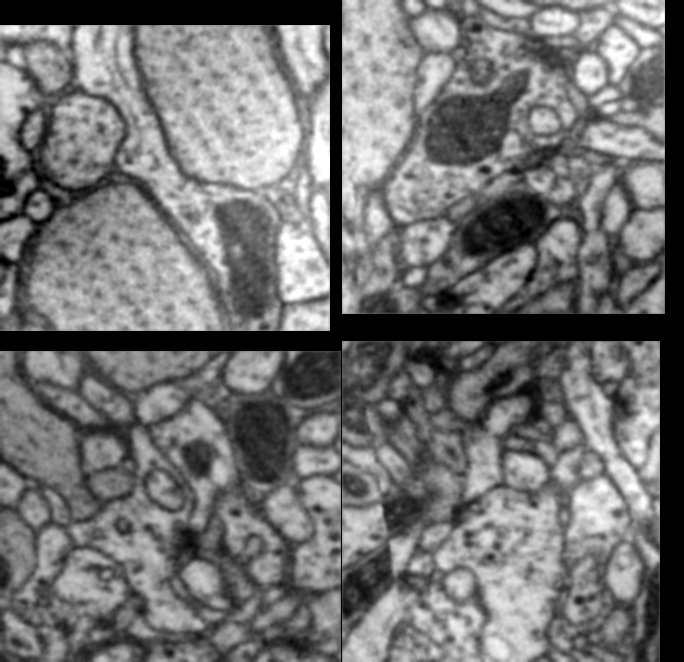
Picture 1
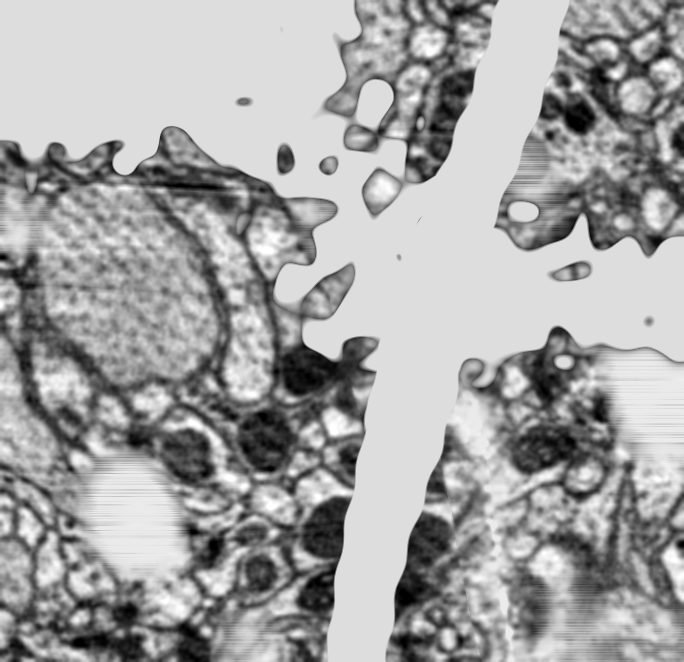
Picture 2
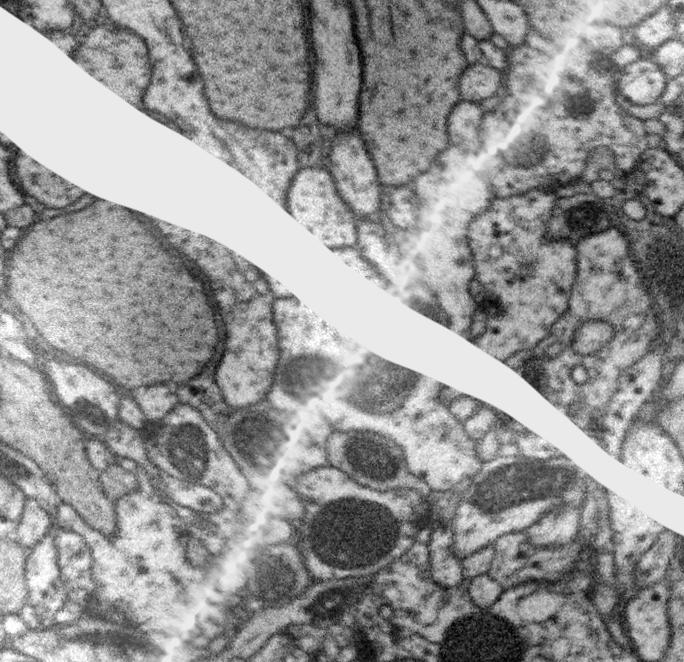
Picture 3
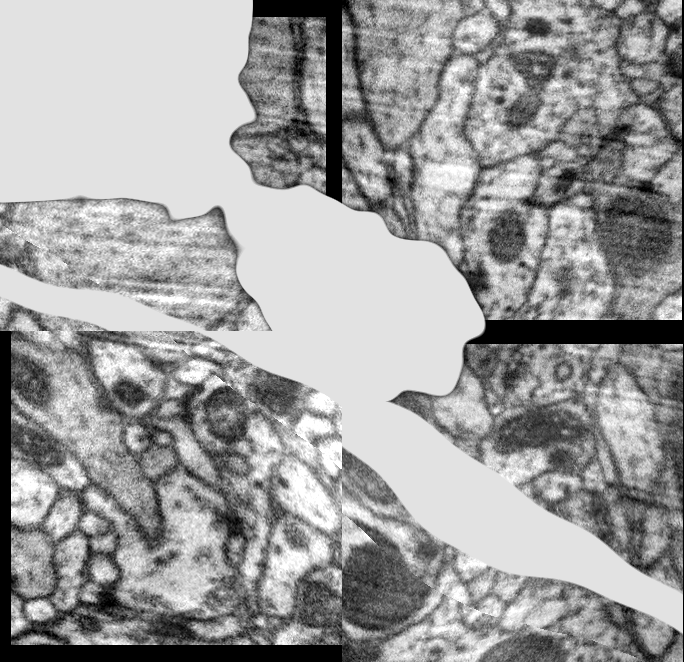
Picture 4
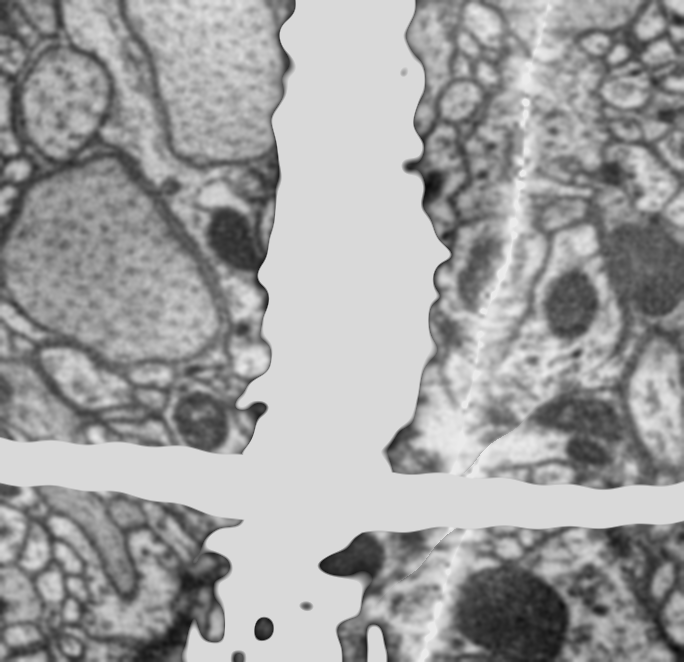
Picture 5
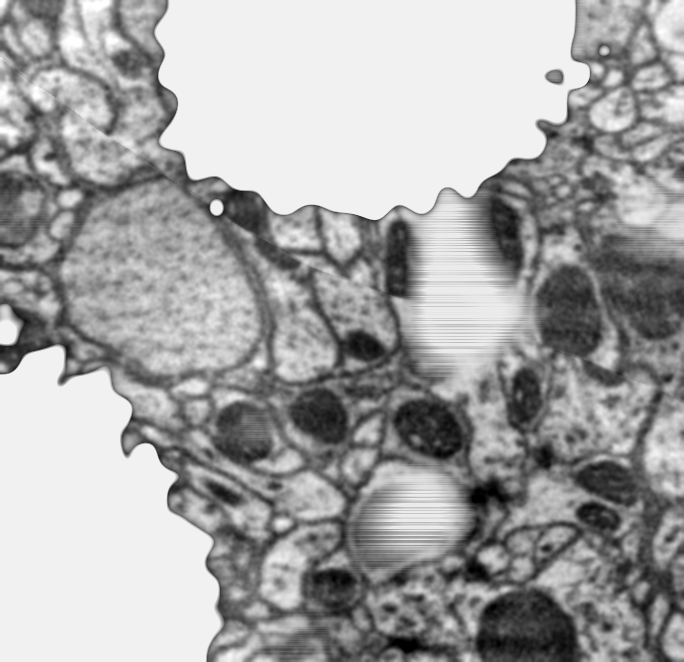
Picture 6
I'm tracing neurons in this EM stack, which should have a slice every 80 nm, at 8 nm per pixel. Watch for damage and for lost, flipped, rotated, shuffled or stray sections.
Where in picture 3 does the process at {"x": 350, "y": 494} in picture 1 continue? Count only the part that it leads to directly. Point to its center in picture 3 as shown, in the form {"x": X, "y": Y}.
{"x": 371, "y": 460}

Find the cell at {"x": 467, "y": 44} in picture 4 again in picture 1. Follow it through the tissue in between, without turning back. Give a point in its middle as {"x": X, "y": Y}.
{"x": 437, "y": 31}

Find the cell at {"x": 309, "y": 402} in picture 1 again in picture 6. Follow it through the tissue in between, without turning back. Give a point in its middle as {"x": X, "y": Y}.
{"x": 355, "y": 307}

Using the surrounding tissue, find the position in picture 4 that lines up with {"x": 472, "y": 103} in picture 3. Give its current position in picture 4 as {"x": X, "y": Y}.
{"x": 466, "y": 50}

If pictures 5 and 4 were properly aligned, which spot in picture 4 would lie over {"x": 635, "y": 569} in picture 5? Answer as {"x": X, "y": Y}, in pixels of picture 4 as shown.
{"x": 620, "y": 545}

